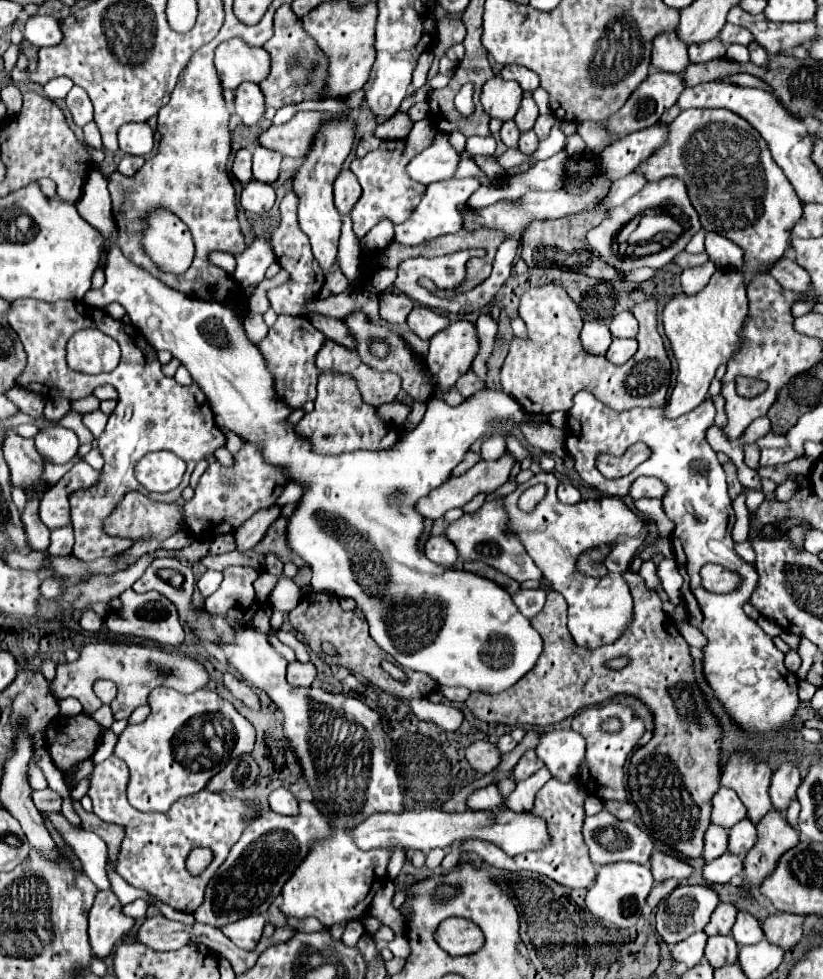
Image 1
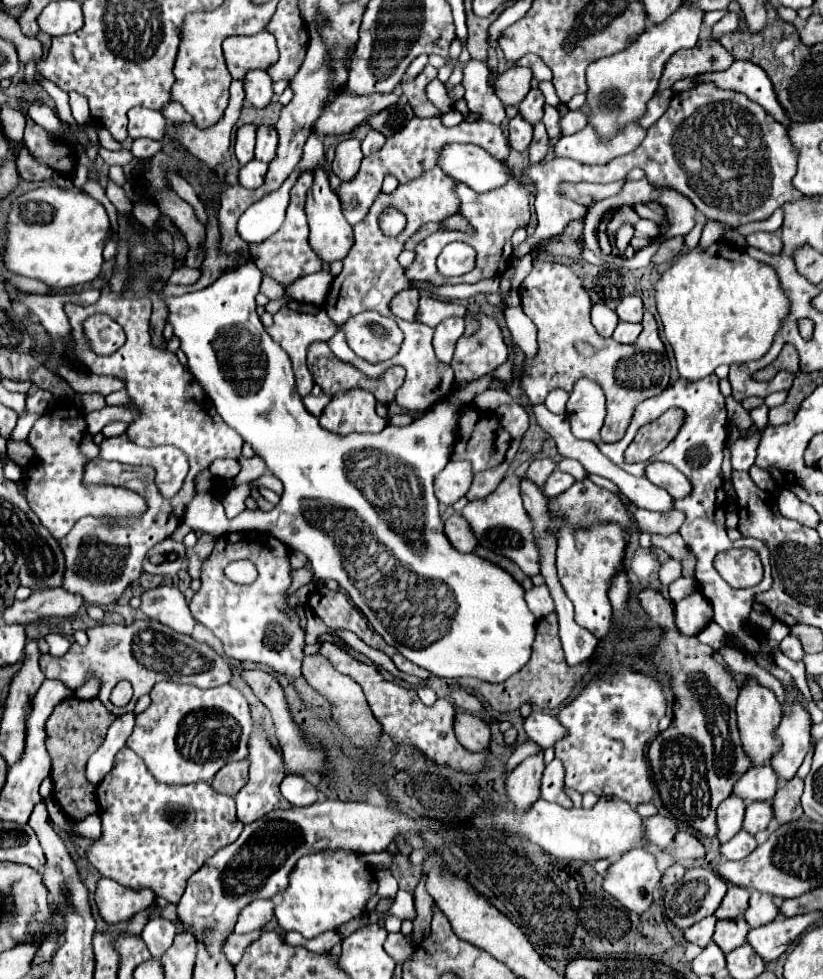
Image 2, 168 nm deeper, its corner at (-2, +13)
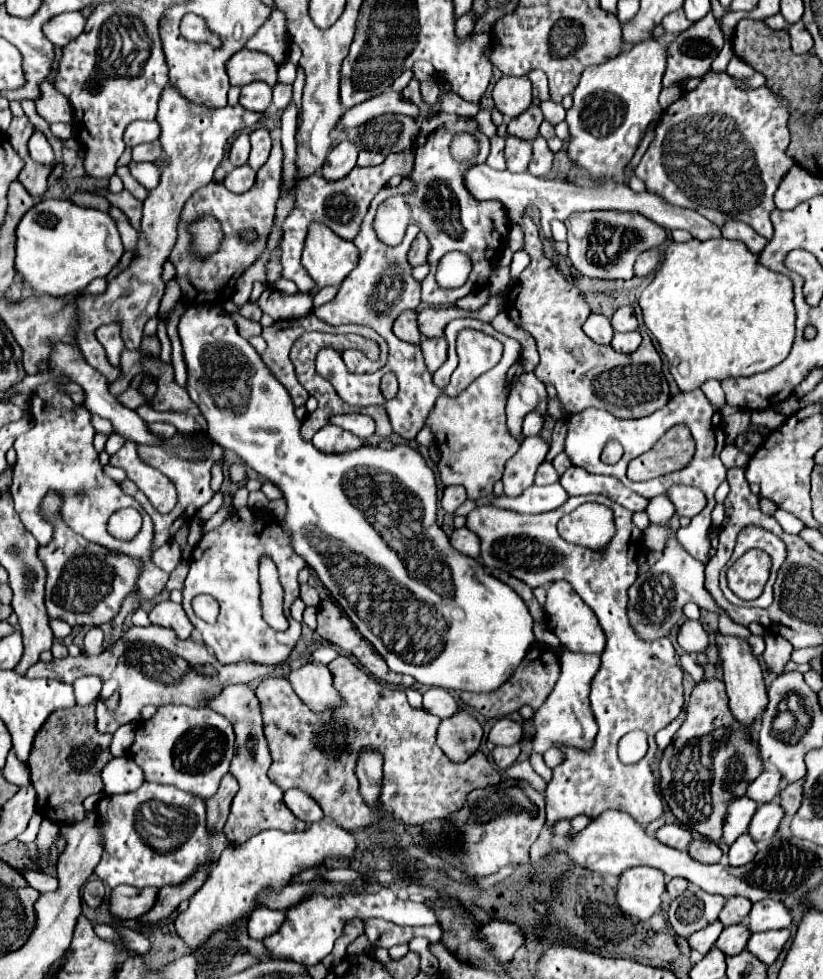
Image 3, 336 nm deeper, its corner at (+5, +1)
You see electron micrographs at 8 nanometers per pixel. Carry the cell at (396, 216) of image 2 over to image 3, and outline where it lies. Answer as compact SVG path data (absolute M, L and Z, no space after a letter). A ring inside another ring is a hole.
M437 112L437 114L431 114L431 120L424 120L421 124L420 124L420 129L419 129L419 134L417 135L417 140L415 140L415 146L413 146L413 148L415 148L415 168L413 168L413 174L411 174L411 176L409 176L409 178L413 178L413 180L415 180L415 182L417 182L417 192L415 192L415 194L413 194L413 196L395 196L395 198L389 198L389 200L385 200L385 202L383 202L383 204L381 204L381 206L379 206L379 208L377 208L377 214L375 214L375 220L373 220L373 226L375 226L375 231L377 233L378 238L387 246L396 246L398 244L400 244L400 242L402 241L406 228L409 224L414 223L417 224L417 226L419 226L419 228L421 228L421 232L425 232L425 236L427 236L427 238L429 238L429 244L431 244L431 250L429 250L429 254L427 254L427 264L429 264L429 274L427 274L427 276L425 276L425 280L423 280L423 282L421 282L421 290L423 290L423 302L425 302L425 304L433 304L433 306L453 306L453 304L455 304L455 302L457 302L457 300L461 300L461 298L465 298L465 296L467 296L467 294L471 294L471 292L475 292L475 290L479 290L479 288L485 288L485 286L489 286L489 280L491 280L491 274L493 274L493 270L495 270L495 256L497 256L497 254L499 254L499 252L501 252L501 246L495 246L495 250L491 250L491 248L489 248L489 242L491 242L491 234L493 234L493 232L503 232L503 228L505 228L505 234L503 234L503 244L505 244L505 240L507 240L507 236L509 236L509 230L511 230L511 222L509 222L509 218L507 218L507 214L505 214L505 208L503 208L503 206L501 206L501 204L499 204L499 202L477 202L477 200L475 200L475 198L471 198L471 194L469 194L469 192L467 192L467 190L465 190L465 186L463 186L463 172L465 172L465 168L467 168L467 166L465 166L465 164L463 164L463 162L453 162L453 160L455 160L455 158L453 158L453 156L451 156L451 142L453 142L453 136L455 136L455 134L459 134L459 132L467 132L467 134L471 134L471 136L473 136L473 138L475 138L475 140L477 140L477 142L479 142L479 154L477 154L477 160L475 160L475 162L485 162L485 158L487 158L487 154L489 154L489 138L487 138L487 136L485 136L485 134L481 134L481 132L479 132L479 130L477 130L477 124L475 124L475 120L473 120L473 118L463 118L463 116L453 116L453 114L445 114L445 112ZM499 216L505 216L505 226L503 226L503 228L501 228L501 226L499 226L499 224L497 224L497 222L495 222L495 218L499 218ZM451 250L457 250L457 252L463 252L463 254L469 254L469 256L471 256L471 260L473 260L473 272L471 272L471 276L469 276L469 280L467 280L467 282L465 282L465 286L463 286L463 288L457 288L457 290L441 290L441 288L439 288L439 286L437 286L437 282L435 282L435 268L437 268L437 262L439 262L439 258L441 258L441 256L443 256L443 254L447 254L447 252L451 252Z

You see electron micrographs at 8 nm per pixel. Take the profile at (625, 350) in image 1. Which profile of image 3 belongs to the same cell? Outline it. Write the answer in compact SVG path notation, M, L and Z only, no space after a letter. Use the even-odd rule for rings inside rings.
M639 330L635 332L627 332L627 334L621 334L621 332L615 332L613 340L611 340L611 348L615 352L623 352L623 354L631 354L639 348L641 344L641 334Z

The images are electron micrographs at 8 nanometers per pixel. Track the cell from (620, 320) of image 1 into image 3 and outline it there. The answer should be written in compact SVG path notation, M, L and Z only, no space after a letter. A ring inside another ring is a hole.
M623 306L623 308L619 308L619 310L613 314L611 324L613 324L613 330L615 330L615 332L633 332L633 330L637 330L639 324L637 324L633 306Z

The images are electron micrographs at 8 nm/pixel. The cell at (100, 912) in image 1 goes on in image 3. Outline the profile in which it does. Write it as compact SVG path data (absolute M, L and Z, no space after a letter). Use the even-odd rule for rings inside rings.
M117 886L109 898L109 912L117 920L135 920L147 914L157 898L157 890L137 890L133 886Z

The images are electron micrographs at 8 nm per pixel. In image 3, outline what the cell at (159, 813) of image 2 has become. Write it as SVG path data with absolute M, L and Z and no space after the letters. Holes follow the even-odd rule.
M143 782L143 786L135 792L127 794L111 794L103 796L97 806L95 814L101 820L101 838L103 838L103 856L95 866L93 874L101 878L109 888L119 884L129 884L135 888L163 888L163 886L181 886L185 884L195 872L203 866L215 864L221 852L229 846L225 832L211 832L207 828L207 812L205 800L173 786L161 786L153 782Z

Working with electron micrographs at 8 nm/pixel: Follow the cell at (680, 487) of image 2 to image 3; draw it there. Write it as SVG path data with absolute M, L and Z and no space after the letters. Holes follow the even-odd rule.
M673 484L667 490L667 496L675 504L675 512L679 516L693 518L695 514L699 514L705 508L705 496L697 488L689 488L689 486L683 486L683 484Z

